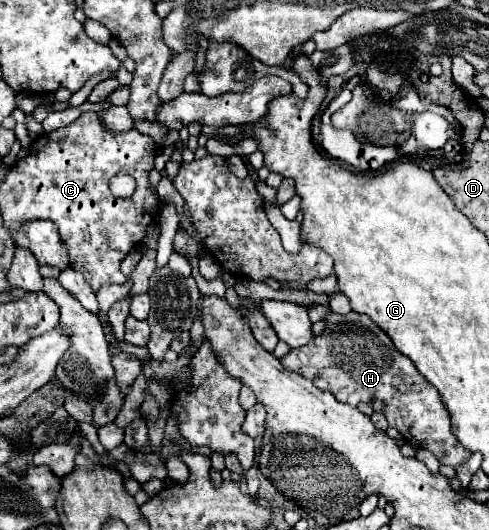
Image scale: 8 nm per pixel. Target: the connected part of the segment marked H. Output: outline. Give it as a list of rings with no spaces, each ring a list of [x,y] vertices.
[[[330,312],[322,320],[326,328],[320,336],[302,348],[290,350],[280,360],[286,370],[308,378],[316,388],[330,392],[342,404],[370,404],[374,412],[386,416],[388,424],[394,426],[410,446],[430,450],[440,464],[456,468],[472,456],[452,434],[448,410],[444,410],[436,388],[432,388],[416,366],[394,348],[382,328],[358,312],[348,312],[344,316]]]

